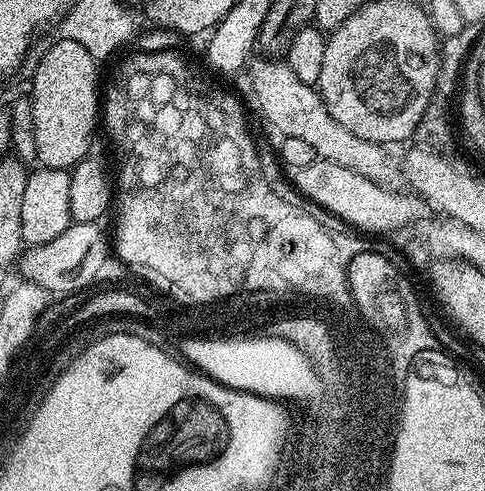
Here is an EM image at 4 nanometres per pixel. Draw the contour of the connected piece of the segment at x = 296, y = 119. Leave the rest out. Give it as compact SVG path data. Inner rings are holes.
M262 59L266 61L251 60L248 65L250 73L250 85L254 88L254 97L262 108L262 117L282 137L292 139L304 139L312 146L312 151L318 153L319 158L331 161L340 167L348 167L348 171L356 171L356 175L364 175L364 179L372 179L372 183L387 187L397 186L400 181L400 165L394 162L394 157L387 146L377 145L374 141L360 139L348 131L348 127L340 127L332 115L328 115L328 107L324 107L324 99L318 94L317 88L308 83L300 83L300 78L292 72L292 67L286 65L282 59Z

